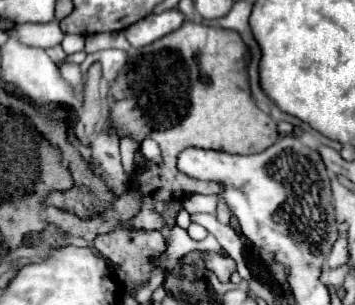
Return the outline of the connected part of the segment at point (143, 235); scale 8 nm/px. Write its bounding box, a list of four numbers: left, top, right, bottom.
[91,227,167,289]

